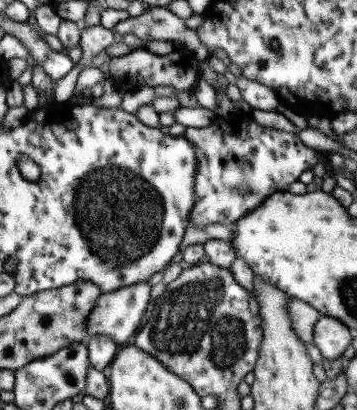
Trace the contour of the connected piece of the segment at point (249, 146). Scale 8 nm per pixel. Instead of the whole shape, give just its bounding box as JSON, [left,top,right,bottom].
[183,109,324,227]

